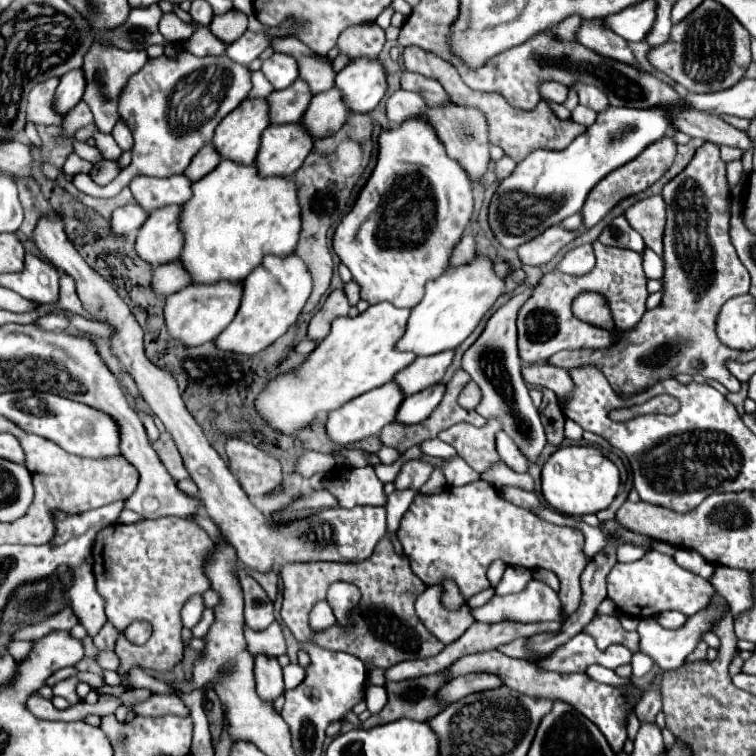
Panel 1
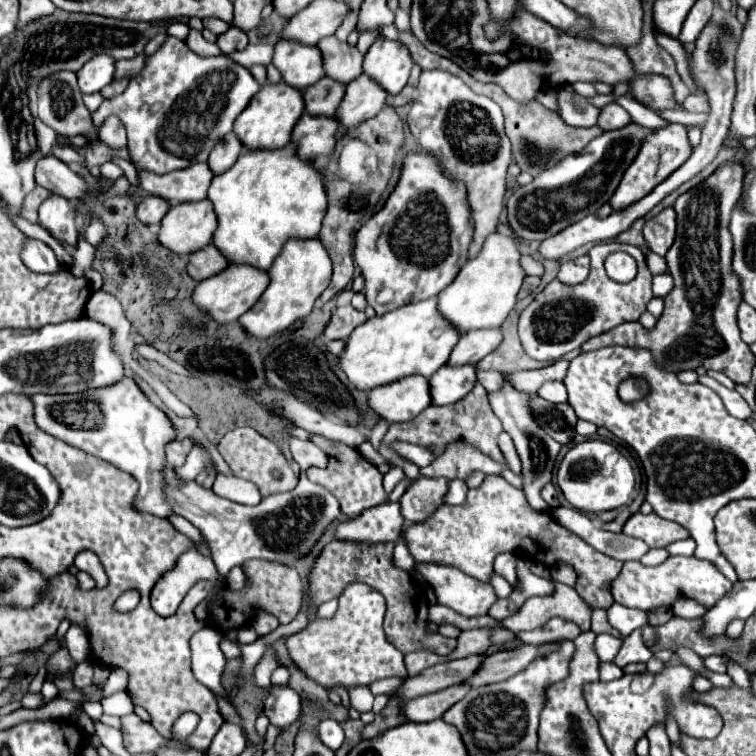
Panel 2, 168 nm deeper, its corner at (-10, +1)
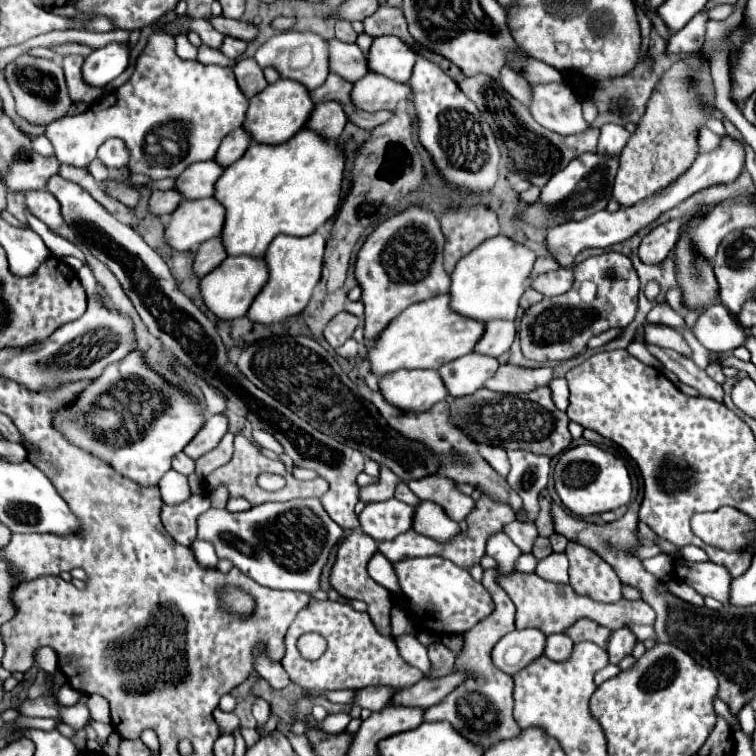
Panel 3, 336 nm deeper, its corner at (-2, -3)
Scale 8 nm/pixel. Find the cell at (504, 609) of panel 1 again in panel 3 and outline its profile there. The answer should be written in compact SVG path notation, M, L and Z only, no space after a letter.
M496 532L486 542L486 554L496 558L500 564L496 570L484 570L484 576L482 576L482 584L490 592L490 596L496 604L496 610L492 612L490 618L486 618L484 622L478 622L470 632L464 634L464 646L462 646L462 652L456 654L454 668L458 672L466 672L468 678L456 690L452 690L442 702L424 710L424 722L448 720L464 738L468 738L470 742L480 744L488 750L490 746L498 744L500 740L508 740L508 738L514 738L520 734L520 728L512 716L514 680L510 674L504 674L502 670L498 670L494 666L494 662L490 658L490 646L494 646L504 634L510 632L510 618L514 618L514 612L516 612L510 596L498 586L496 576L514 572L514 562L522 552L504 532Z

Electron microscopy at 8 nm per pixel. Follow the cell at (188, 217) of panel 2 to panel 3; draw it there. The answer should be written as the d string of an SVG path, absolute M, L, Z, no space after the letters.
M204 198L204 200L196 200L196 202L188 202L182 200L180 206L172 212L170 222L166 224L166 242L178 250L178 252L188 252L198 248L202 242L220 236L222 228L224 228L224 216L226 216L226 208L216 200L216 198Z

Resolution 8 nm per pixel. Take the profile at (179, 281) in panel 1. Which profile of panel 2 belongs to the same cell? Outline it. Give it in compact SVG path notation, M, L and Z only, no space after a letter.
M204 246L202 250L196 250L188 258L188 276L196 282L202 282L206 278L216 276L228 266L226 258L216 250L216 246Z

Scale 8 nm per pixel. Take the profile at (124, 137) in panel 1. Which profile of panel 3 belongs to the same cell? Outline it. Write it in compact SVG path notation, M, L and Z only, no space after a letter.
M216 160L208 162L196 162L184 170L184 174L176 180L176 190L184 198L210 198L214 196L214 184L222 176L224 168Z

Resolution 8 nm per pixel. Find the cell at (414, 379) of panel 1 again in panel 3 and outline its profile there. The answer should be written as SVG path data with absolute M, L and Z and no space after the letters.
M492 320L488 322L486 332L476 344L474 352L498 358L510 350L514 338L516 338L516 324L512 320Z

